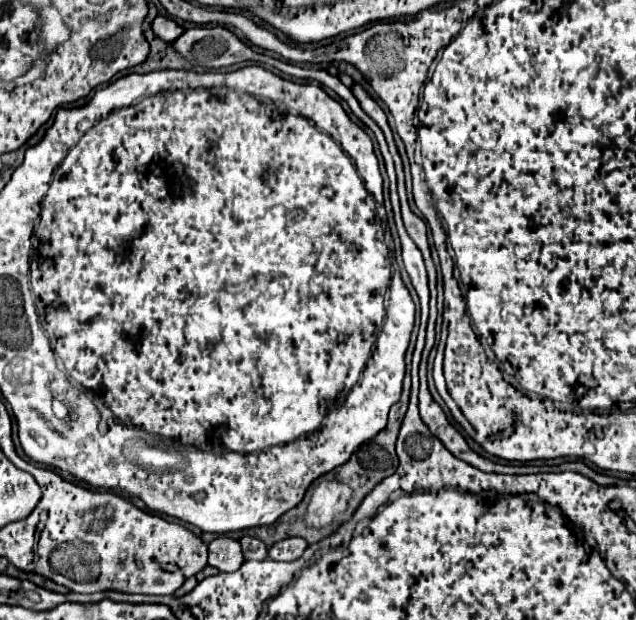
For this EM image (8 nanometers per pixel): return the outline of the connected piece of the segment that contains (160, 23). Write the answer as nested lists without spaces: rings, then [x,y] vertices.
[[[155,17],[151,23],[151,29],[159,39],[163,39],[167,43],[175,41],[183,33],[183,29],[173,19],[165,19],[165,17]]]

